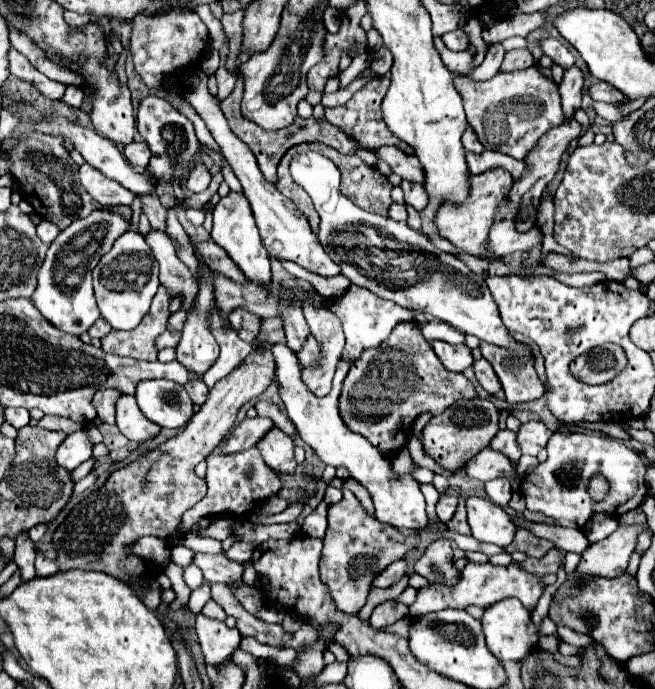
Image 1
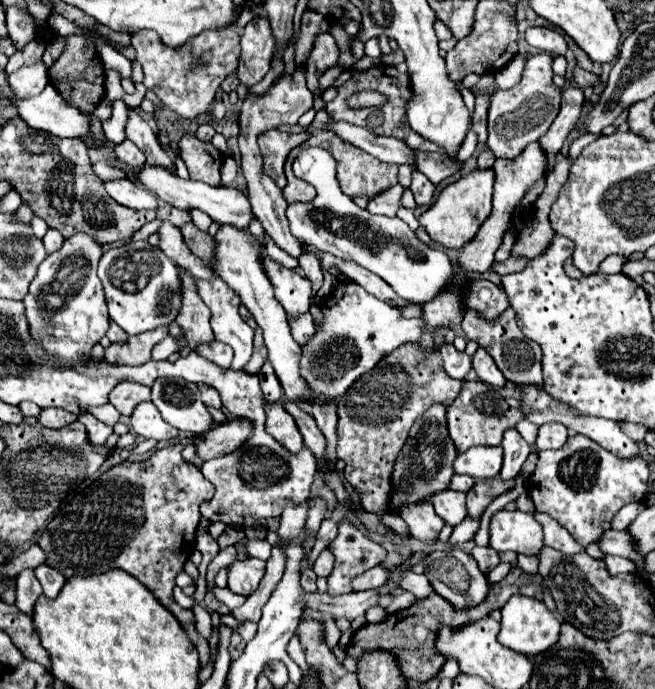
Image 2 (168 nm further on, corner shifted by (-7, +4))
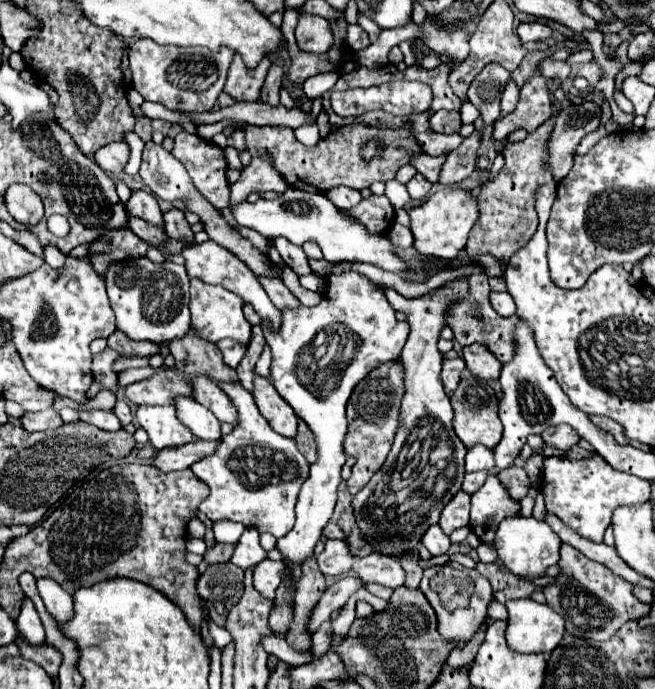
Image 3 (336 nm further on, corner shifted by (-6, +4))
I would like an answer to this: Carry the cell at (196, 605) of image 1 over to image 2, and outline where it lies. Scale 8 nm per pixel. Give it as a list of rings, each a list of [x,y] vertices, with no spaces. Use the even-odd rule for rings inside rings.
[[[200,520],[200,526],[198,526],[196,532],[198,532],[198,534],[196,534],[196,548],[202,552],[202,564],[198,566],[198,570],[200,570],[200,578],[204,578],[210,560],[218,554],[218,544],[216,544],[216,540],[210,536],[206,524],[202,526],[202,520]]]

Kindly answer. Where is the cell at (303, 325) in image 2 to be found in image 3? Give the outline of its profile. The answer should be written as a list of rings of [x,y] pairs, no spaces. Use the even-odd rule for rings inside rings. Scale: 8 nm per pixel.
[[[259,276],[259,282],[263,286],[263,290],[267,292],[267,296],[271,298],[271,302],[283,310],[283,308],[297,308],[299,300],[291,294],[291,290],[283,284],[283,280],[275,278],[271,280],[271,276]]]

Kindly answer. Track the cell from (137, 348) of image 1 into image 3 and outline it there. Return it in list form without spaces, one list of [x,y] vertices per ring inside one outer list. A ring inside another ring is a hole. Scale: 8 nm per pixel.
[[[107,348],[105,352],[93,356],[91,374],[93,374],[93,380],[95,380],[103,390],[109,390],[109,392],[115,392],[115,390],[117,390],[117,374],[111,370],[111,366],[113,366],[113,362],[115,362],[117,358],[119,358],[119,354],[117,354],[113,348]]]

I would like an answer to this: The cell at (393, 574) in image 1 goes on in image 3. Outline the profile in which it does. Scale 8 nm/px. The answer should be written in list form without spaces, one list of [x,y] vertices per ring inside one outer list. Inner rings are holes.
[[[357,576],[341,578],[341,580],[337,580],[331,588],[327,588],[327,590],[323,592],[323,596],[321,596],[321,600],[319,600],[319,604],[317,604],[315,612],[313,612],[313,616],[311,616],[309,622],[307,622],[307,632],[309,632],[309,634],[315,634],[315,630],[317,630],[325,620],[331,618],[331,612],[343,608],[345,602],[349,600],[349,596],[351,596],[355,590],[359,590],[359,588],[363,588],[363,582],[361,582]]]

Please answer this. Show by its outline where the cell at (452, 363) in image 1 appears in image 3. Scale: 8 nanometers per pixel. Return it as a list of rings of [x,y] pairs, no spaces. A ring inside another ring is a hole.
[[[453,358],[453,360],[445,360],[443,362],[443,372],[441,372],[441,382],[445,386],[447,394],[453,394],[453,390],[459,384],[459,374],[465,368],[465,362],[461,358]]]

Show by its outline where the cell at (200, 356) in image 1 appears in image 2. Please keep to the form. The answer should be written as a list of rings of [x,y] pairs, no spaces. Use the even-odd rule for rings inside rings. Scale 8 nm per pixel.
[[[212,340],[212,344],[200,344],[200,348],[196,348],[196,354],[200,354],[202,358],[208,358],[210,362],[222,368],[230,368],[230,362],[232,362],[232,348],[216,340]]]

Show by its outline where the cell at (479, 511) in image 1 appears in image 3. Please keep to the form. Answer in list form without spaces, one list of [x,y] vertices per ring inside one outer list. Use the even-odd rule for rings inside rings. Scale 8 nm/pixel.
[[[515,516],[499,524],[497,536],[495,536],[495,548],[501,564],[505,564],[515,576],[525,576],[535,580],[535,578],[541,578],[549,566],[555,566],[559,562],[561,540],[559,536],[555,536],[555,532],[549,528],[547,522]]]

